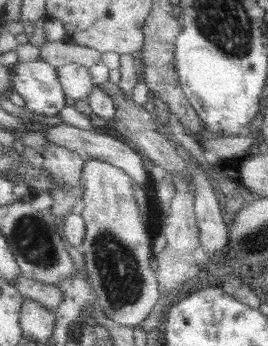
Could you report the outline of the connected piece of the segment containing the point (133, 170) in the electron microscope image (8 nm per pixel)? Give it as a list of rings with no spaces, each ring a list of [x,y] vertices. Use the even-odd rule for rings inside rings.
[[[66,123],[62,125],[54,125],[51,127],[43,128],[43,134],[48,142],[56,142],[64,148],[68,148],[79,156],[82,156],[84,160],[88,161],[90,157],[94,159],[105,161],[106,163],[112,164],[112,166],[118,166],[122,168],[126,174],[132,176],[132,179],[136,184],[144,188],[150,173],[146,170],[144,166],[144,158],[142,154],[138,152],[131,144],[126,144],[112,137],[111,135],[105,134],[98,130],[82,130],[74,126],[70,126]]]

